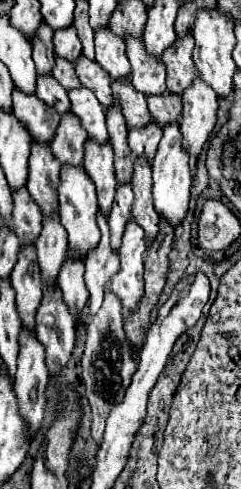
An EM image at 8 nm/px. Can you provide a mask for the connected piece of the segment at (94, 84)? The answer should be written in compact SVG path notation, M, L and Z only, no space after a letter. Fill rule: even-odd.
M81 55L75 63L75 71L77 71L77 77L79 77L81 85L95 93L95 97L99 99L103 109L105 111L111 109L111 105L115 101L113 95L111 95L111 77L99 67L99 63L83 59L83 55Z

